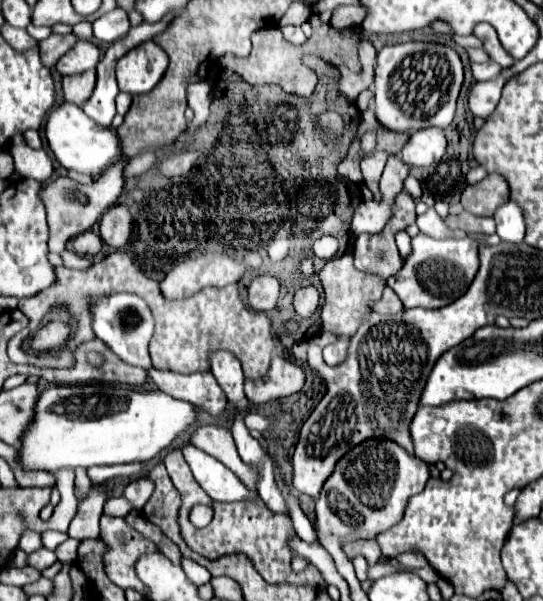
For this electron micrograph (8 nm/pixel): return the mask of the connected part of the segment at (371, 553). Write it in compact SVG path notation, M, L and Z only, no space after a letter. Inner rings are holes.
M376 540L348 542L348 544L344 544L344 552L348 554L348 558L354 558L354 556L362 554L368 560L368 564L374 564L380 558L380 548L378 548Z

